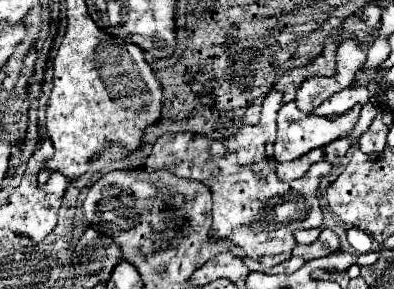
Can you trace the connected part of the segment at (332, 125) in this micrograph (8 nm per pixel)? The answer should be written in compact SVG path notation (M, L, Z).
M361 104L353 106L347 114L337 116L337 118L323 118L323 116L307 114L305 118L289 126L287 136L279 136L279 128L277 128L275 160L277 162L297 160L313 148L319 148L337 138L349 136L357 122L359 110L361 110Z

